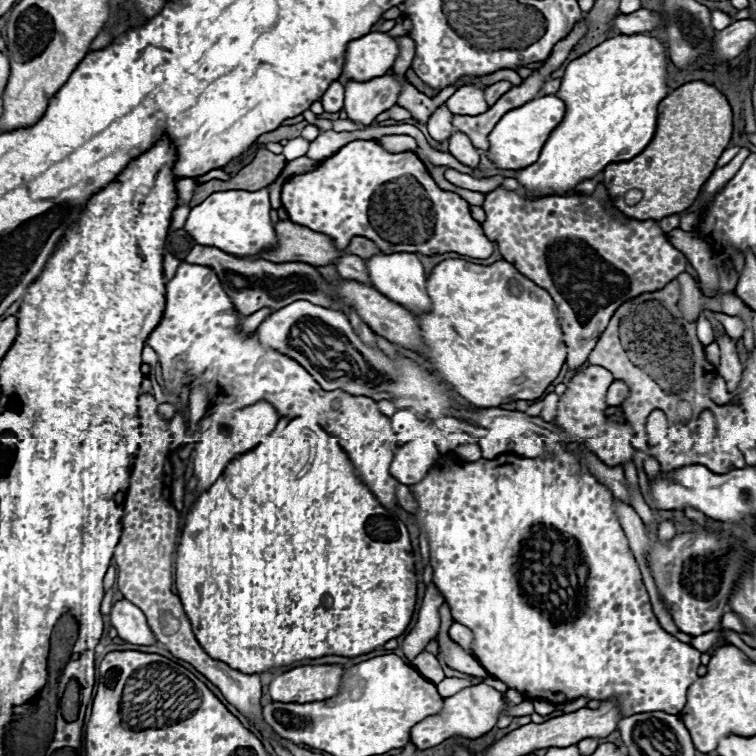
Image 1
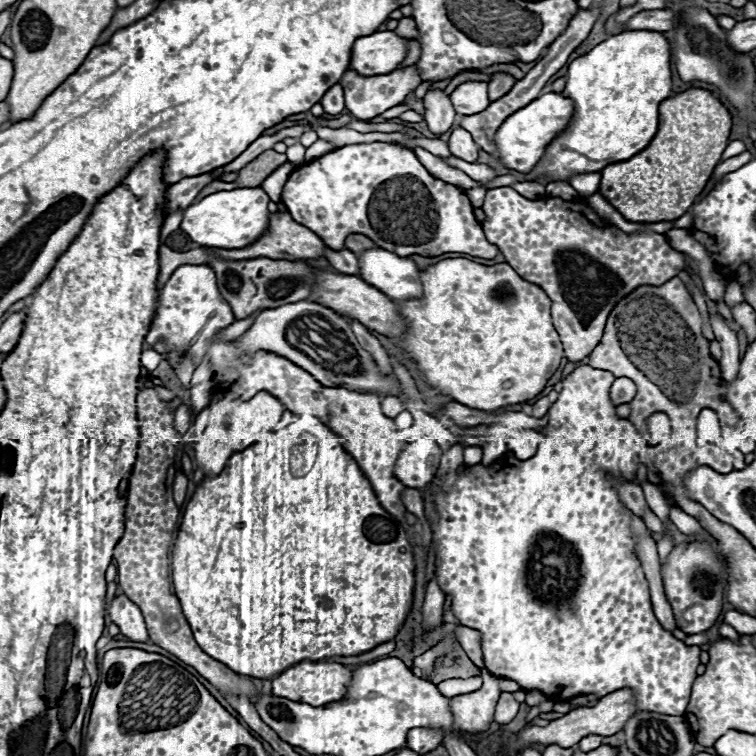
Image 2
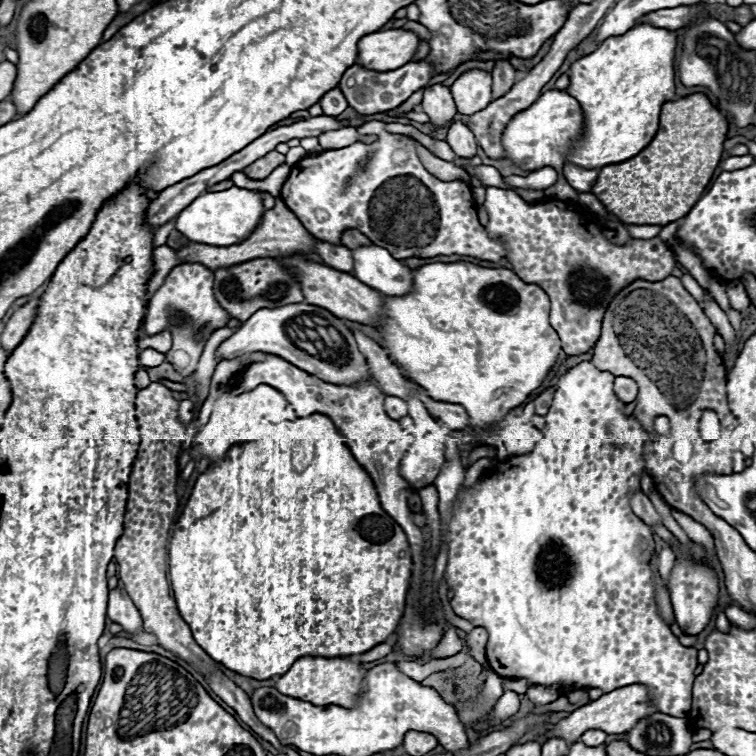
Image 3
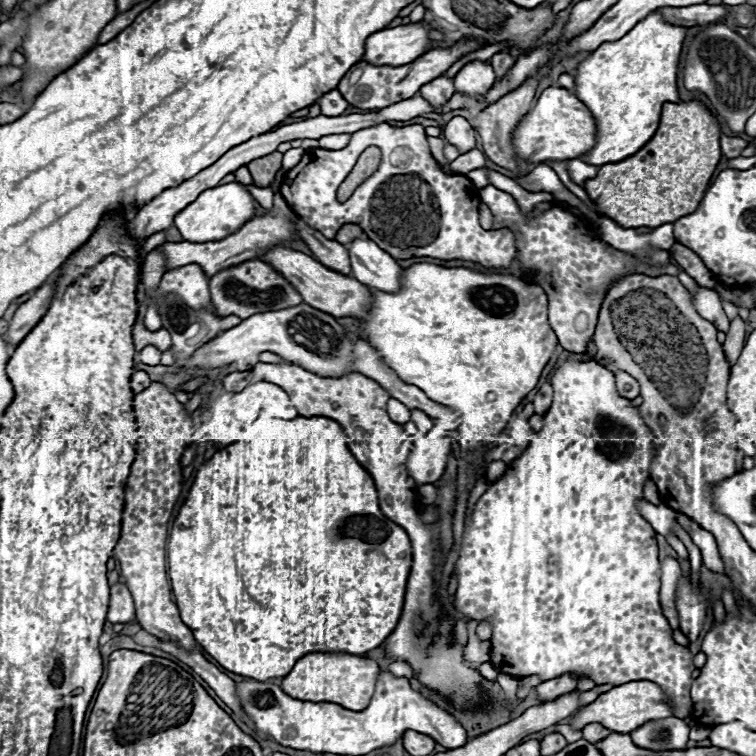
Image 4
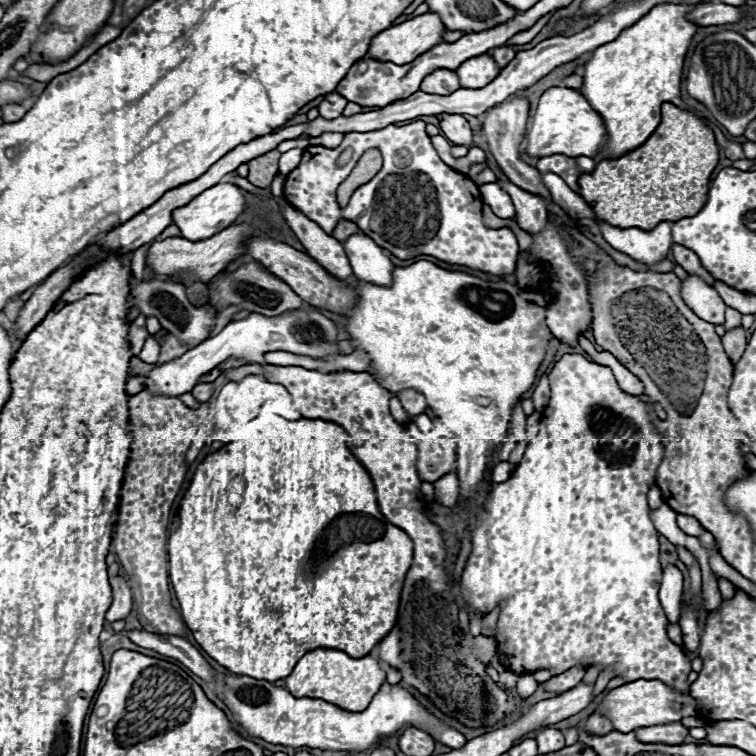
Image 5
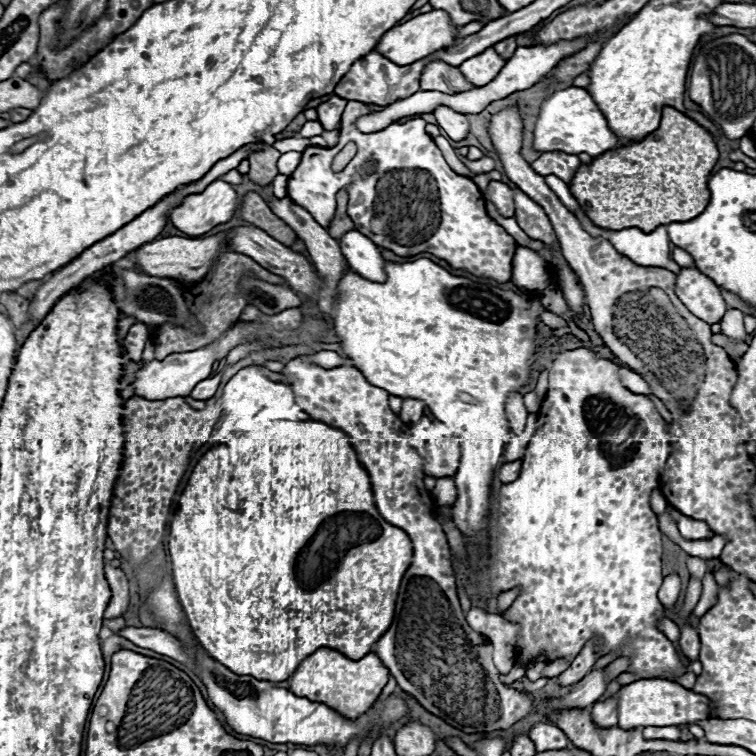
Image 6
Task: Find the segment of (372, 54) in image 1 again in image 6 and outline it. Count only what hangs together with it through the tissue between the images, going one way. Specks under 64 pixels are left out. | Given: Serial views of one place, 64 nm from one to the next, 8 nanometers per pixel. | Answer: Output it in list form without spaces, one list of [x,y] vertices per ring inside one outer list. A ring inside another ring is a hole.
[[[432,10],[432,12],[426,12],[426,14],[420,14],[420,16],[414,16],[412,20],[404,22],[404,24],[398,24],[394,28],[390,28],[380,40],[378,44],[374,46],[374,52],[382,54],[384,58],[400,64],[400,66],[406,66],[406,64],[412,64],[444,46],[452,46],[452,42],[456,42],[454,34],[458,32],[460,28],[458,26],[452,26],[448,14],[444,10]]]

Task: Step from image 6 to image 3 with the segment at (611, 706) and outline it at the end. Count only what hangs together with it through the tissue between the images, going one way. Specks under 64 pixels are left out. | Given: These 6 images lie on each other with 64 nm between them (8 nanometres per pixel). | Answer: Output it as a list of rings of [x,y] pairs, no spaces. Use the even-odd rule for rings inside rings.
[[[588,730],[588,734],[582,734],[580,742],[584,742],[584,744],[590,746],[590,748],[594,748],[594,746],[604,744],[606,736],[608,736],[608,734],[604,734],[604,732],[600,732],[600,730]]]

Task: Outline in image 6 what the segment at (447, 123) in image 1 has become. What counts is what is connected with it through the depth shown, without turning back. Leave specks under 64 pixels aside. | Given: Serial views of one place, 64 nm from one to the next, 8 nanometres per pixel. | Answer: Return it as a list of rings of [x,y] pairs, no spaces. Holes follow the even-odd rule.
[[[430,62],[420,78],[420,90],[436,90],[444,94],[456,94],[456,90],[470,90],[472,84],[460,74],[458,68],[444,62]]]

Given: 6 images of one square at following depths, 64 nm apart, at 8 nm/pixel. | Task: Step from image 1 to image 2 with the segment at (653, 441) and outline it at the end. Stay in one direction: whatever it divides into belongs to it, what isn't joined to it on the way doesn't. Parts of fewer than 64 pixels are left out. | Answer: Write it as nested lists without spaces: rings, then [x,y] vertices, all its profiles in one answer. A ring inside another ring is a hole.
[[[662,412],[654,413],[654,418],[648,418],[648,431],[651,436],[648,444],[654,446],[660,443],[662,438],[671,433],[671,424],[668,416]]]

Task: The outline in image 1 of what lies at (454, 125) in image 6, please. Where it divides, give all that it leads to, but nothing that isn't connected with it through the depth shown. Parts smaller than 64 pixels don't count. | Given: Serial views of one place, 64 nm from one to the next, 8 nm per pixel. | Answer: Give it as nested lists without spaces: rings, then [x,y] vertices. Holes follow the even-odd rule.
[[[460,132],[452,134],[452,138],[450,138],[450,154],[458,162],[462,162],[462,164],[466,164],[470,168],[478,168],[478,164],[480,164],[480,154],[470,144],[470,140],[468,140],[466,134],[460,134]]]

